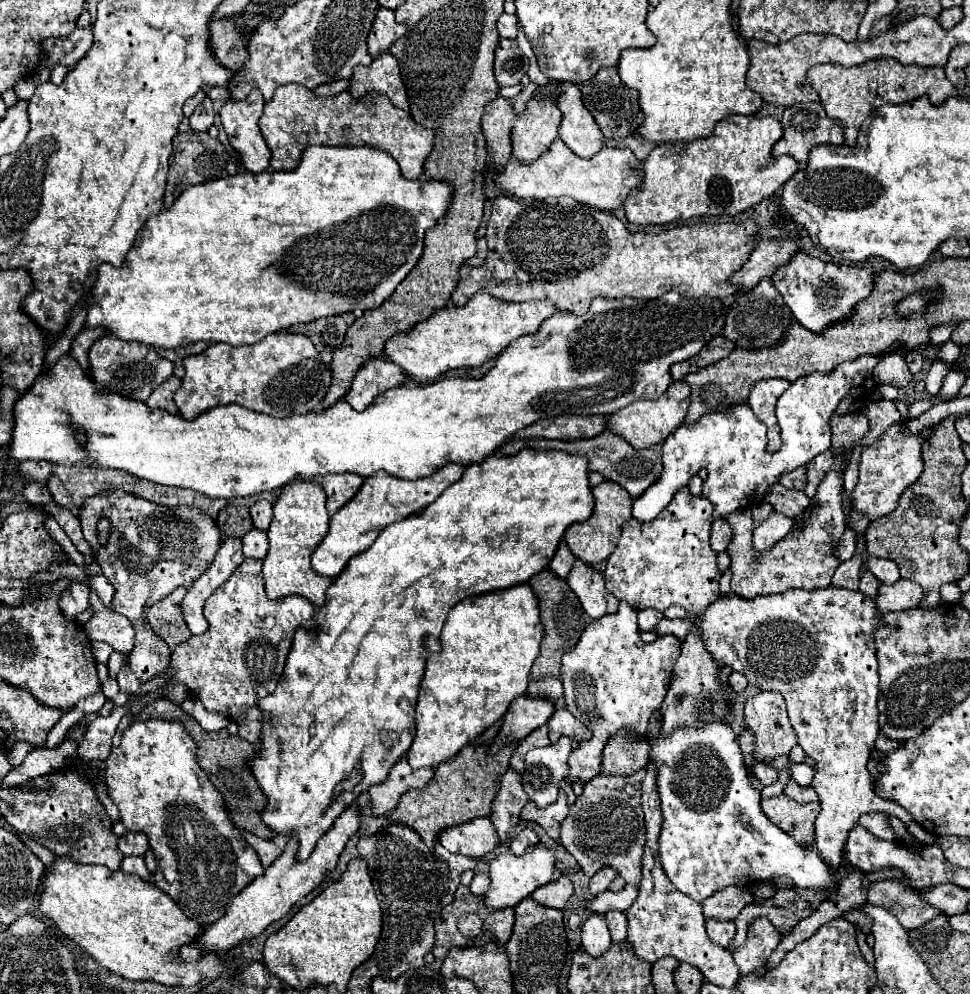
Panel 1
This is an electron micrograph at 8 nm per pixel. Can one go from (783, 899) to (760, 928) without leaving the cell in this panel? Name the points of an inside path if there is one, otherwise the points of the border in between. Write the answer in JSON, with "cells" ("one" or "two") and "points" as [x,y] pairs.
{"cells":"two","points":[[733,953],[738,948],[744,946],[747,940],[748,926],[756,918],[767,918],[774,924],[781,935]]}

